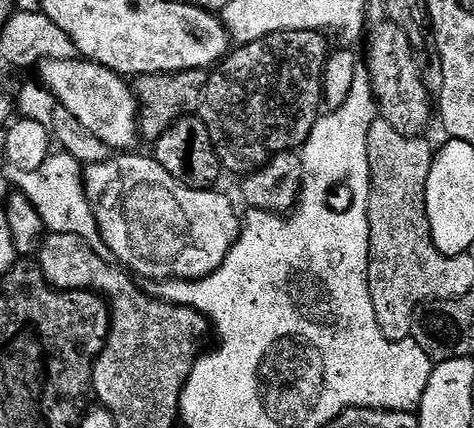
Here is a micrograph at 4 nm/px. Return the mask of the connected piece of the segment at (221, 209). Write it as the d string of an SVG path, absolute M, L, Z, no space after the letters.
M116 156L85 168L86 194L94 218L97 219L104 247L109 247L130 268L126 268L130 273L138 277L146 276L154 282L204 280L219 270L241 237L243 220L239 212L237 216L232 202L218 190L192 188L191 185L176 180L152 159L149 161L141 156Z

